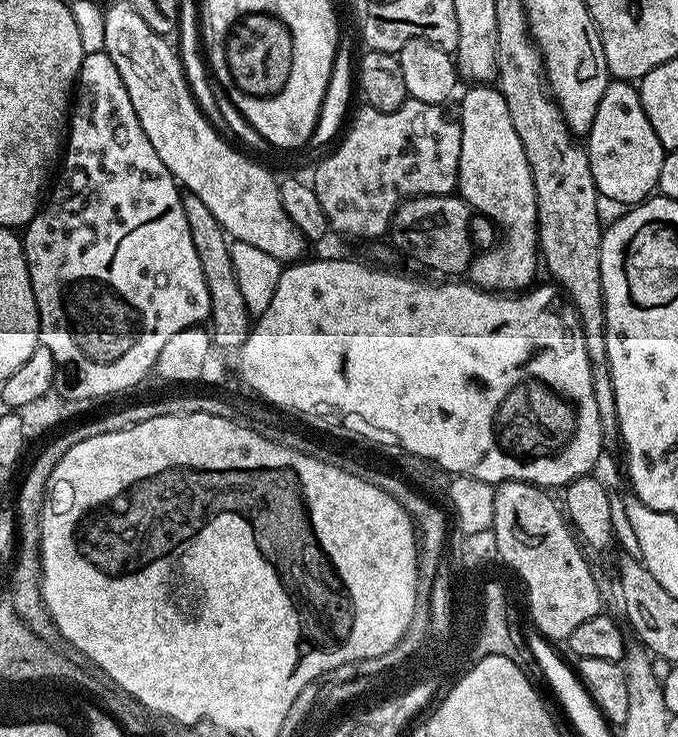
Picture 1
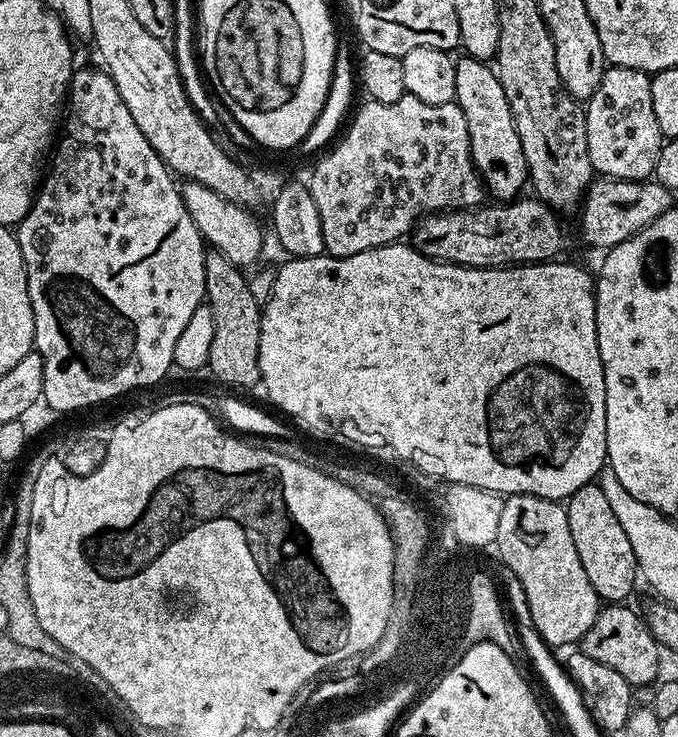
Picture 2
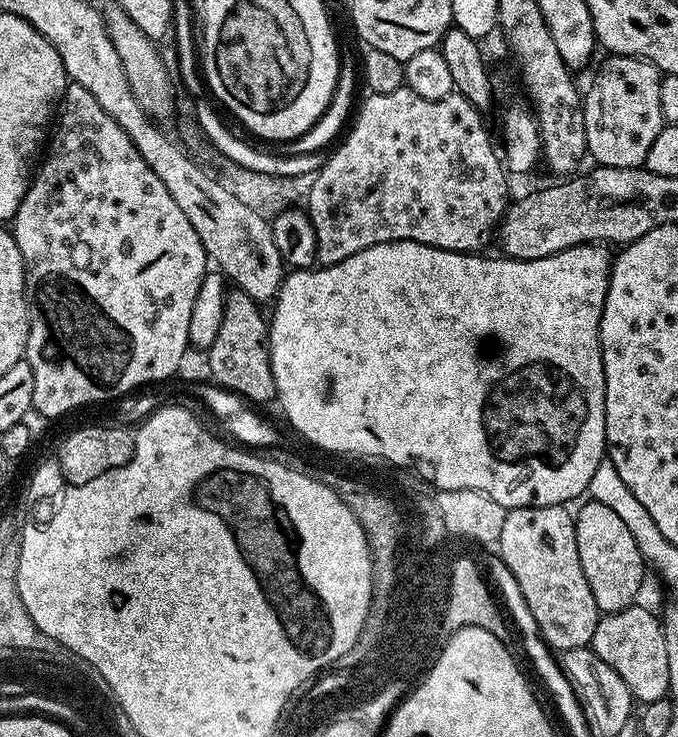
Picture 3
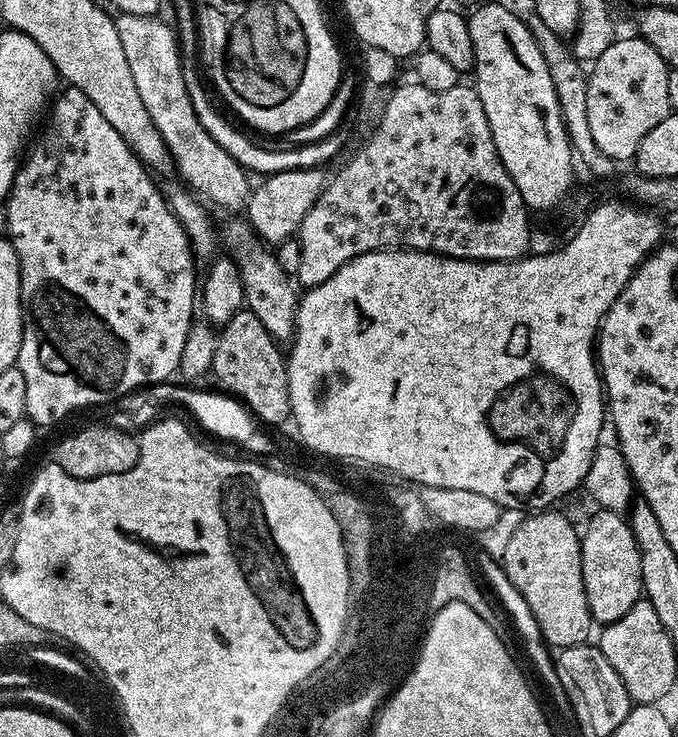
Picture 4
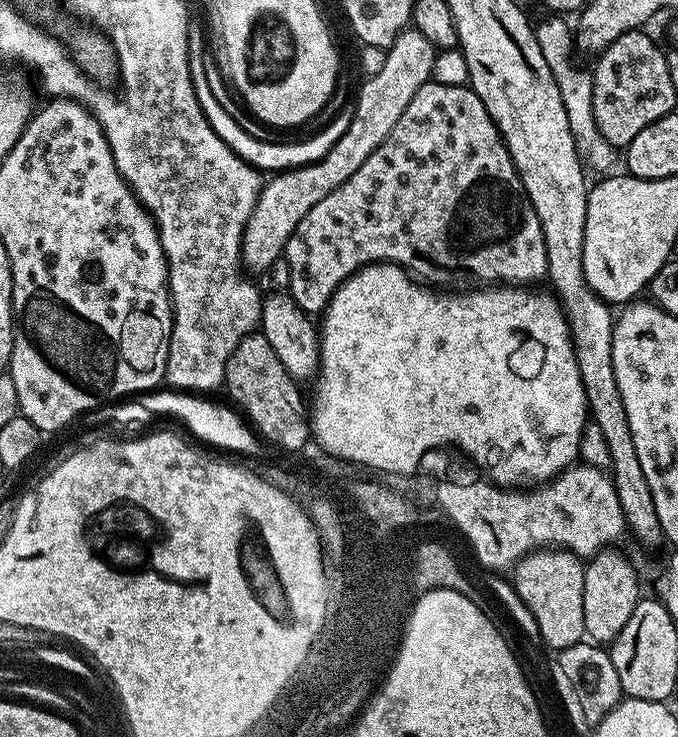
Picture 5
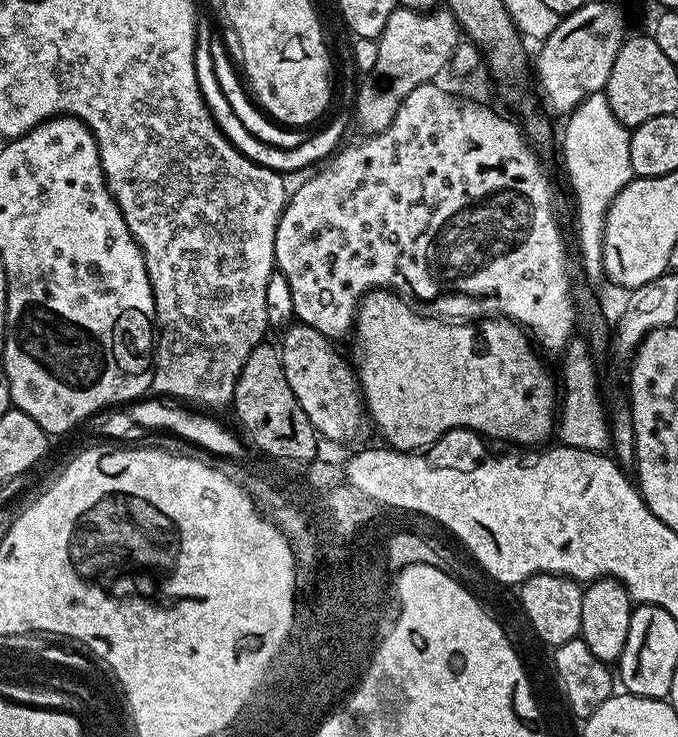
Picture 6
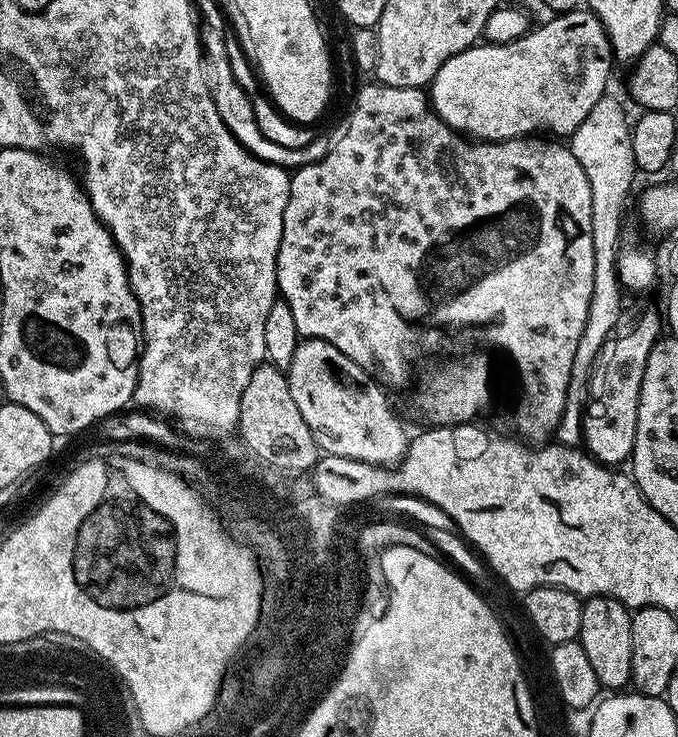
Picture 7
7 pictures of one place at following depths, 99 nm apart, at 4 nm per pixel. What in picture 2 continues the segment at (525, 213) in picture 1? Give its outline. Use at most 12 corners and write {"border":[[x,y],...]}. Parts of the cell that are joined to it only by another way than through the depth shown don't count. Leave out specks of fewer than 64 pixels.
{"border":[[455,57],[454,103],[487,195],[529,183],[510,102],[487,60]]}

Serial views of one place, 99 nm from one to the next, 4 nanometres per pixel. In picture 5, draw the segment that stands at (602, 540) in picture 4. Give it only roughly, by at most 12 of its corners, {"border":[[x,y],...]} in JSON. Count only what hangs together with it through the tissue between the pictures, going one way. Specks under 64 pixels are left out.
{"border":[[616,546],[584,566],[584,635],[611,645],[642,598]]}

